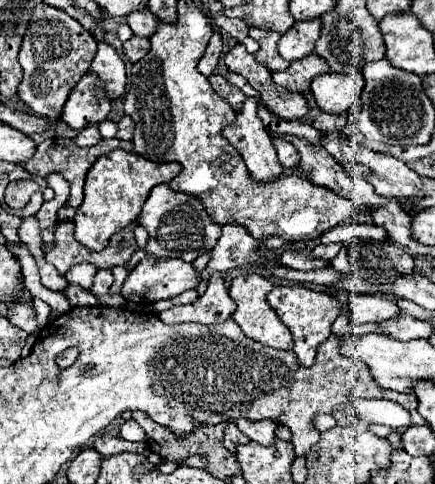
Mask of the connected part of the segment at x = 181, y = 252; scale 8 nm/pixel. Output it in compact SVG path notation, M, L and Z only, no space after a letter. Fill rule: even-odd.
M159 184L151 190L139 214L139 224L145 226L151 236L145 250L157 258L181 258L185 262L193 262L201 252L211 250L221 236L221 226L211 222L211 216L199 198L175 192L169 188L169 184Z

